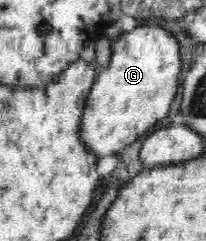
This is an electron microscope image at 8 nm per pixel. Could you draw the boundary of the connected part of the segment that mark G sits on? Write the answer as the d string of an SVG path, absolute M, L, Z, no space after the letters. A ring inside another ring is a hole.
M163 25L137 26L113 43L109 65L93 84L81 125L81 136L99 159L141 139L169 115L181 87L183 66L180 42Z

